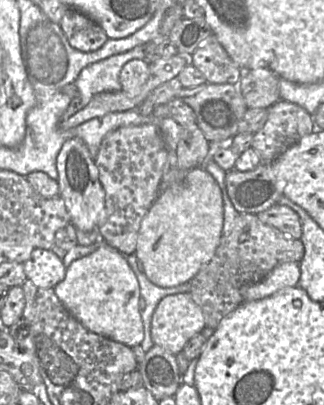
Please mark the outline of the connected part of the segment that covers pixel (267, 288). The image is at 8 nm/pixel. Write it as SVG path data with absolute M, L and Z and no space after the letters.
M281 263L263 279L248 285L243 290L244 302L260 300L269 297L284 288L298 286L300 276L300 263Z

